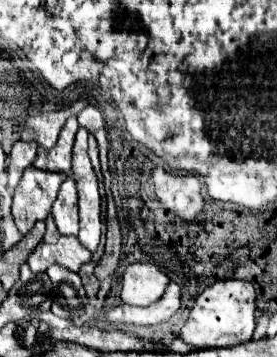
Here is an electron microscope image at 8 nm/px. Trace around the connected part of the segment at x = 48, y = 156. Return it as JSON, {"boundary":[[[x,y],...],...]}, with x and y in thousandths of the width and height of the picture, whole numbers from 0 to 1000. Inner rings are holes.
{"boundary":[[[249,328],[213,373],[213,395],[177,423],[141,423],[126,445],[126,468],[148,479],[191,479],[191,485],[235,485],[256,490],[256,417],[278,373],[278,328]]]}

